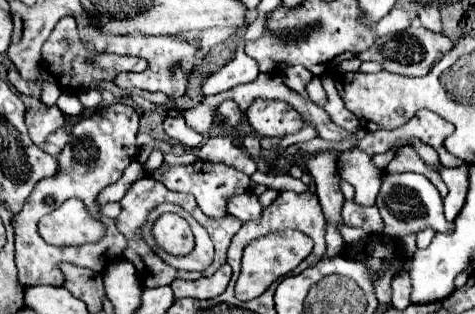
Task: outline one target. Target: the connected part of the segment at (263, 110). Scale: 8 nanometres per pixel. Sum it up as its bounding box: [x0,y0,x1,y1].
[247,98,303,136]

